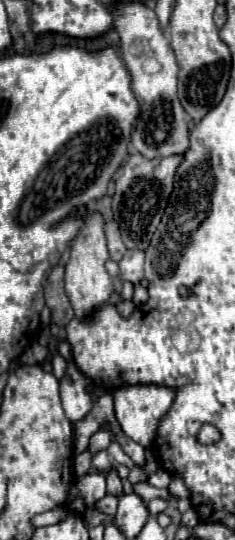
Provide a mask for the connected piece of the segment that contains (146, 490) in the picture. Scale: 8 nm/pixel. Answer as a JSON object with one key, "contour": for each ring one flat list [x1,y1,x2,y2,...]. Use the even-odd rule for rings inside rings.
{"contour":[[146,481,136,483,136,485,134,485,134,493,138,493,146,503,148,503,150,499,154,499,154,497,168,497,168,495,170,495,168,489,156,489,156,487,148,485]]}

